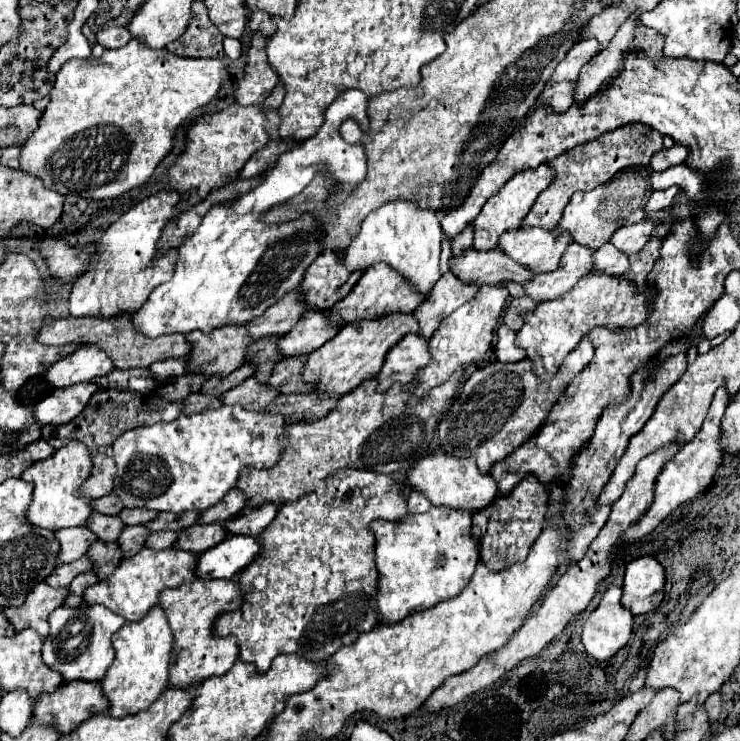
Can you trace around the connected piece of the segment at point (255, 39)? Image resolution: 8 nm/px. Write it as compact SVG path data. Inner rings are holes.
M262 33L252 35L246 75L238 81L236 87L236 99L240 105L260 105L262 99L266 99L266 95L270 95L270 91L280 81L278 73L270 67L266 59L266 43L268 37L264 37Z

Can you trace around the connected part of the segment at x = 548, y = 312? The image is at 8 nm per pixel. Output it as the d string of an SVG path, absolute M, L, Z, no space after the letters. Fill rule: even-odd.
M590 273L582 277L568 293L554 301L542 301L538 307L524 315L524 325L516 333L518 345L526 349L526 357L534 361L534 371L540 379L548 381L566 355L578 345L578 341L588 335L590 329L602 327L636 327L644 323L650 315L650 291L638 291L636 285L622 277L612 277L606 273Z

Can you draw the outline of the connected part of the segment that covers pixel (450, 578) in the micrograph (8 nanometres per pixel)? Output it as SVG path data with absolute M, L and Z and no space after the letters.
M430 507L426 513L408 513L400 521L376 519L370 529L376 535L376 569L378 569L378 613L382 623L398 623L414 611L424 611L440 603L442 599L452 599L466 587L472 579L476 565L480 561L478 545L470 535L472 513L448 507Z

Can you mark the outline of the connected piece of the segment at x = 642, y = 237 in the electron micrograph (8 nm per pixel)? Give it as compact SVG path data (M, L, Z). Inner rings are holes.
M642 219L642 221L638 221L638 223L634 223L634 225L624 225L624 227L620 227L620 229L612 235L610 243L612 243L614 247L618 247L618 249L620 249L622 253L626 253L626 255L636 255L638 251L642 251L642 247L644 247L646 241L650 239L654 227L658 227L658 223L660 223L658 219L656 219L656 221Z

